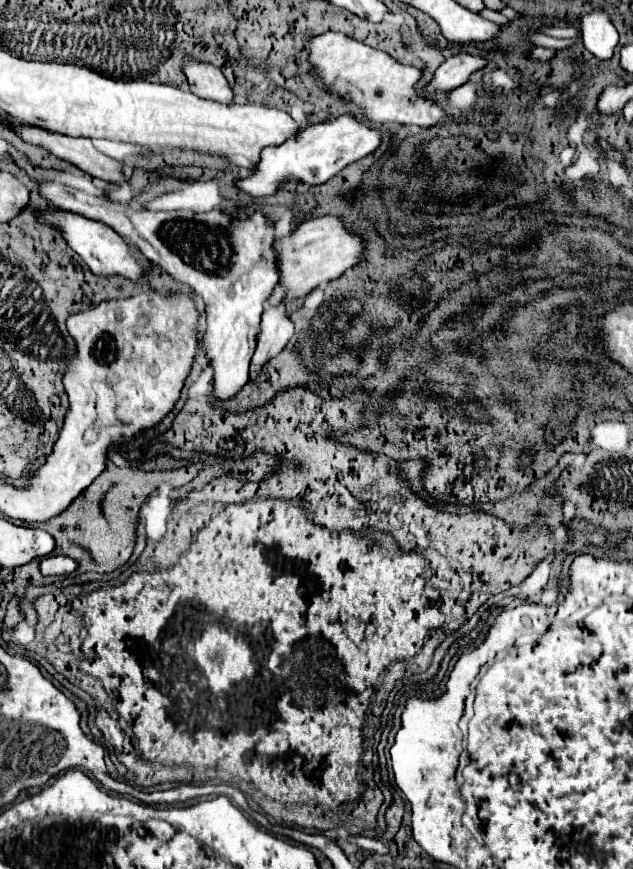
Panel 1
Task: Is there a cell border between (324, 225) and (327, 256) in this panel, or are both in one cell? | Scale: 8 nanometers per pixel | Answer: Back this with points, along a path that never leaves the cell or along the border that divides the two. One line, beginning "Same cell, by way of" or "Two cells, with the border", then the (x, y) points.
Same cell, by way of (331, 241)

